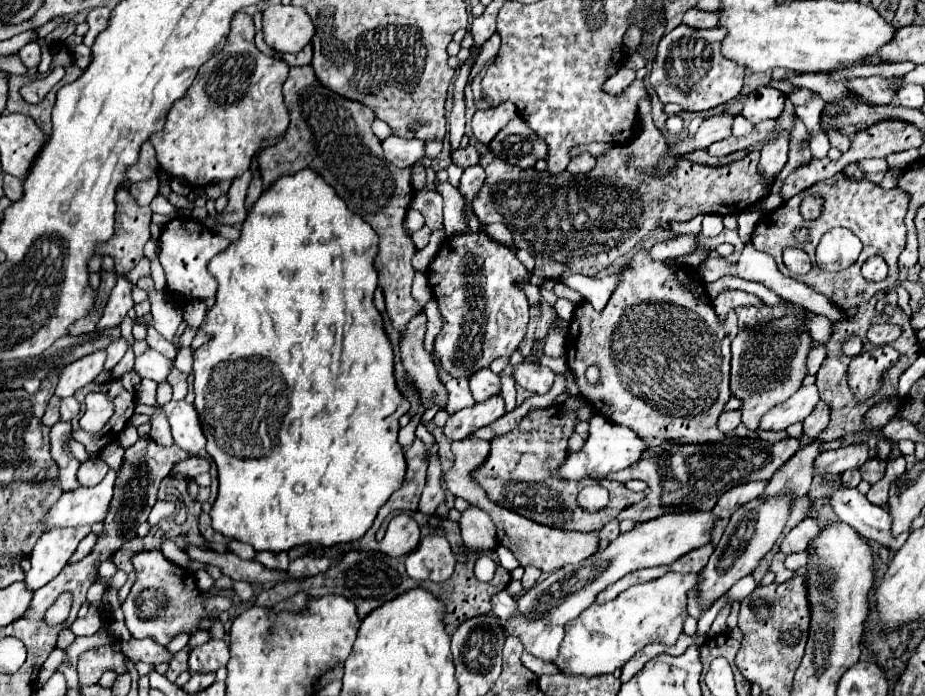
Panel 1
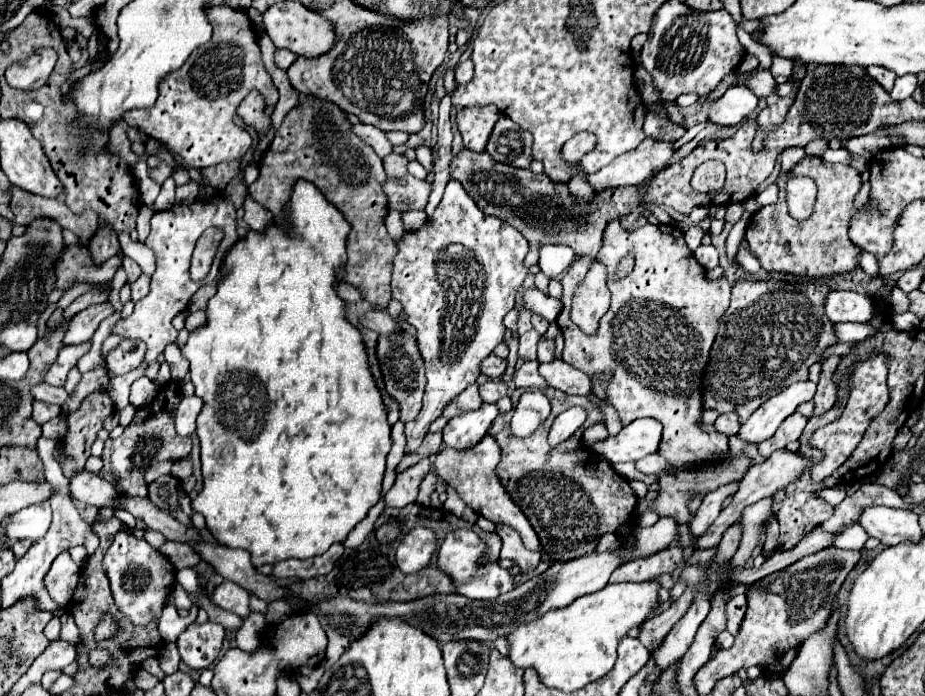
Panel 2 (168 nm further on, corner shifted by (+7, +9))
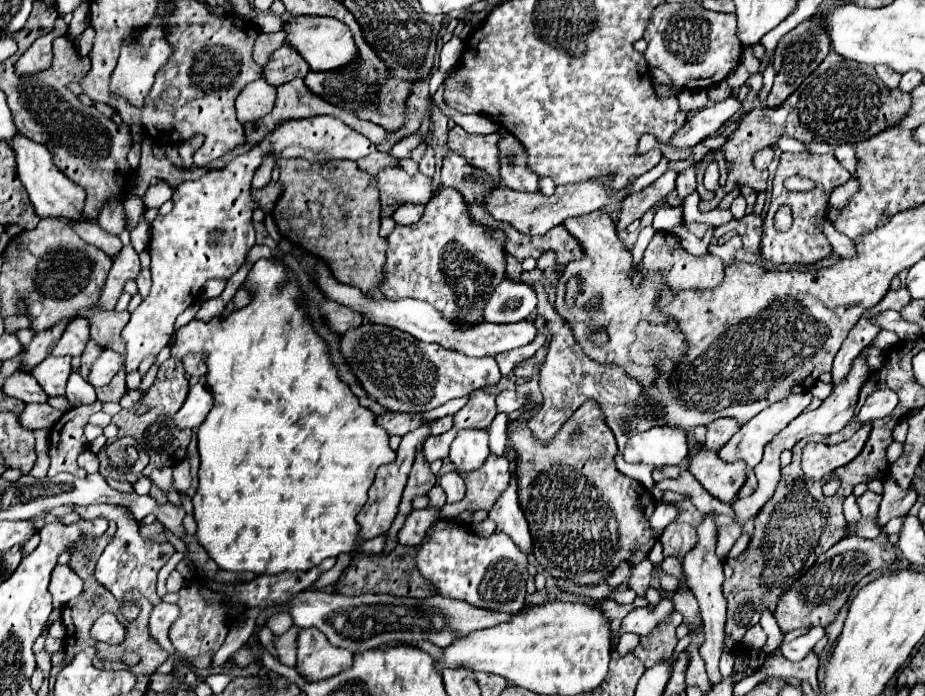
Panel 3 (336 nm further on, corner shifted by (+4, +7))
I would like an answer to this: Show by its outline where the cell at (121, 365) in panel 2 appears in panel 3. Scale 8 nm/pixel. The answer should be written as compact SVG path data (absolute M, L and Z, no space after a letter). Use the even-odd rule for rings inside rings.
M104 350L96 358L96 362L92 364L92 368L90 368L88 384L92 384L94 388L110 384L110 380L116 376L116 372L120 370L120 366L122 366L120 354L116 354L114 350Z

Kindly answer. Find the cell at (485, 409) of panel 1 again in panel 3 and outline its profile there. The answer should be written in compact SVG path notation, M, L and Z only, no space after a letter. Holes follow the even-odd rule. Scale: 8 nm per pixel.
M460 430L450 448L450 460L458 472L478 470L490 454L486 430Z

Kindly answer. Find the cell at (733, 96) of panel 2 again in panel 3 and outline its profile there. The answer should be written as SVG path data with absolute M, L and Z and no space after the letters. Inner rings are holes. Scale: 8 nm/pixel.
M734 96L710 104L708 108L702 108L696 114L692 114L686 120L686 124L674 132L668 144L674 148L692 148L704 138L712 136L716 130L720 130L720 126L724 126L724 122L728 122L738 110L740 110L740 102Z

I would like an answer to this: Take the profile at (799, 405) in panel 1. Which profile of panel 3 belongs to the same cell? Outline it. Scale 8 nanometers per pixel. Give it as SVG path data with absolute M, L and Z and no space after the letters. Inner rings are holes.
M804 392L804 394L792 394L792 398L786 398L786 400L780 400L776 404L772 404L772 408L768 410L762 410L756 418L752 418L752 422L746 422L740 432L736 436L730 438L730 442L718 452L718 456L724 460L724 462L736 462L736 460L744 460L750 468L754 468L760 460L762 460L762 454L764 454L764 448L766 444L774 438L774 434L778 434L780 430L784 430L798 414L802 414L808 404L812 400L812 394L810 392Z

